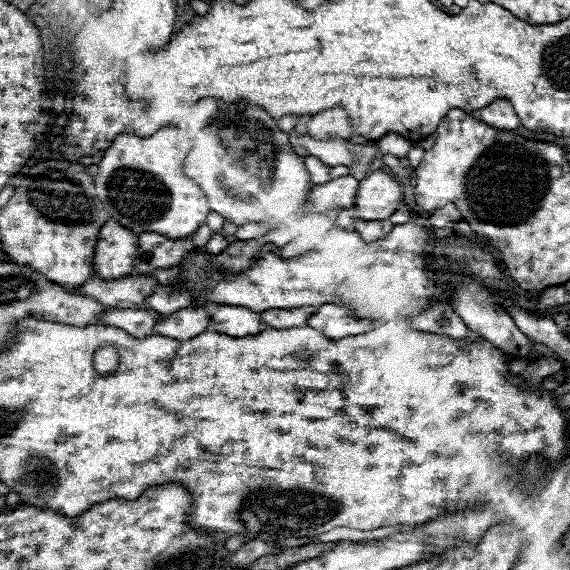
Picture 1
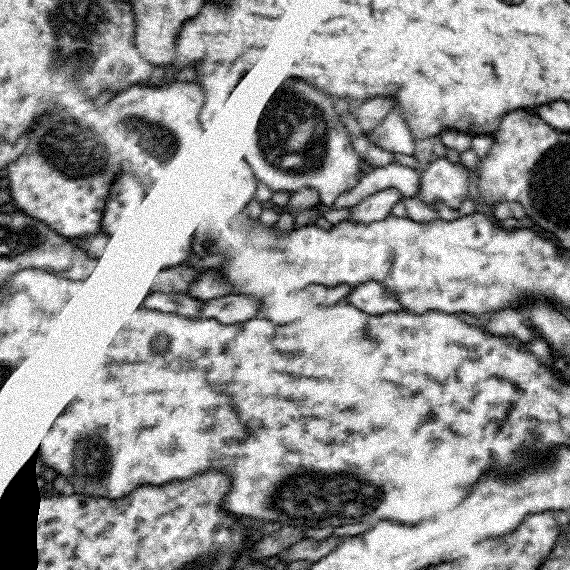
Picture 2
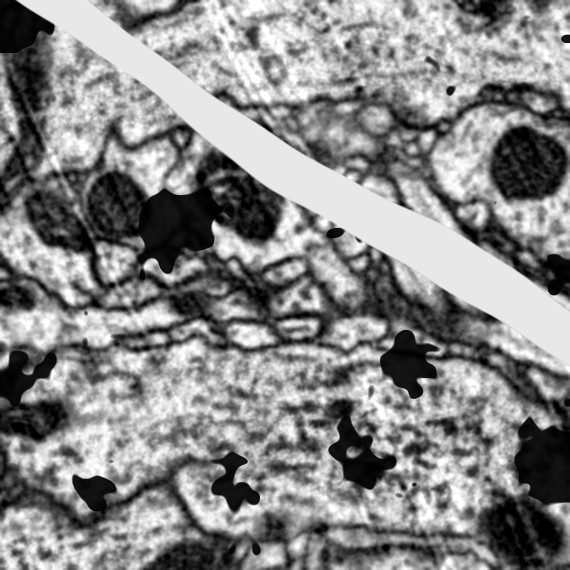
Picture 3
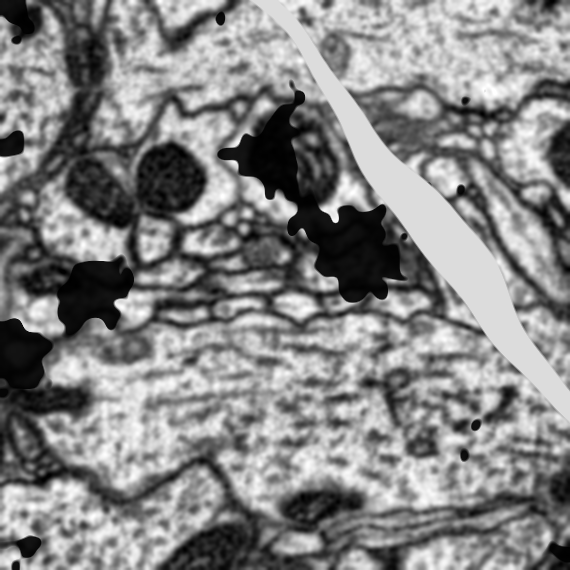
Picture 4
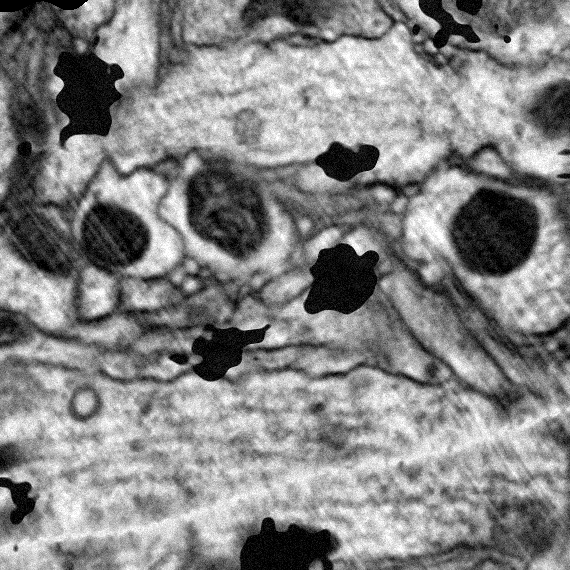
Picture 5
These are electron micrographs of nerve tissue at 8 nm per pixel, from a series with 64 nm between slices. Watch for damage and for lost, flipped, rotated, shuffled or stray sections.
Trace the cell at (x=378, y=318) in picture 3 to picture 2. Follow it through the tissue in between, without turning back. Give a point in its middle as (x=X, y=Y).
(x=371, y=298)

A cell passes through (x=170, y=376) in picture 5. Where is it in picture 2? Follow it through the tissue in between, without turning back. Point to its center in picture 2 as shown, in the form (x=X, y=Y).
(x=236, y=310)

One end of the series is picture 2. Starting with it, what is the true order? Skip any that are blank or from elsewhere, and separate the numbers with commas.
2, 1, 5, 4, 3

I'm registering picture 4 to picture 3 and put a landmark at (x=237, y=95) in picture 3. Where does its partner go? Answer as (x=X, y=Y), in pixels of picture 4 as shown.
(x=281, y=92)

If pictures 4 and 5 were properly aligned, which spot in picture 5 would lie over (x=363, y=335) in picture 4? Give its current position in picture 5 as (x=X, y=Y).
(x=302, y=392)

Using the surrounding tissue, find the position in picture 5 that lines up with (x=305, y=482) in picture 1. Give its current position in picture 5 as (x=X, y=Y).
(x=299, y=518)

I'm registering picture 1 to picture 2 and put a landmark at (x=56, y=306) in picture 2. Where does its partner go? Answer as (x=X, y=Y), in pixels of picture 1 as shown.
(x=45, y=353)

